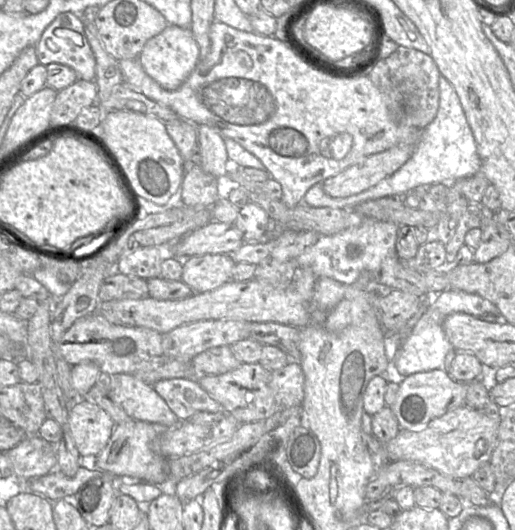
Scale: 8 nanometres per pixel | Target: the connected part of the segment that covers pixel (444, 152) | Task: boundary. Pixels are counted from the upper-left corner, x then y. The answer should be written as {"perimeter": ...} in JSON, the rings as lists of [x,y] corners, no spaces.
{"perimeter":[[[442,75],[439,77],[438,87],[439,106],[436,116],[421,131],[421,138],[412,156],[397,171],[368,190],[349,197],[331,197],[323,190],[322,182],[319,182],[306,192],[303,202],[311,207],[354,209],[359,203],[367,200],[388,196],[403,197],[415,188],[427,188],[433,184],[451,185],[457,180],[478,173],[481,167],[481,160],[460,99],[452,84]]]}

